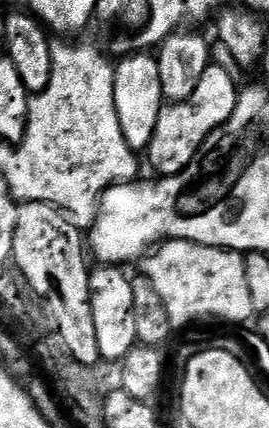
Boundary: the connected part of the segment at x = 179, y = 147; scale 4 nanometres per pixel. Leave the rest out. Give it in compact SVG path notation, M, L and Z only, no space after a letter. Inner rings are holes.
M218 62L211 63L204 70L204 78L196 86L192 96L179 104L167 103L160 114L160 122L156 122L156 132L152 134L152 142L148 149L150 164L159 177L174 176L190 165L192 158L200 150L200 146L228 118L232 118L232 110L236 110L239 85L234 85L234 76Z

